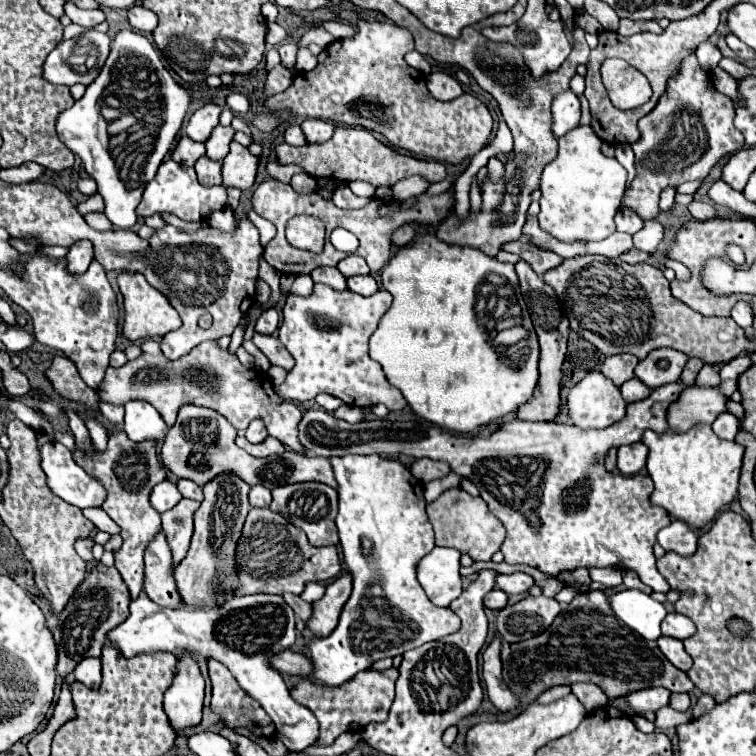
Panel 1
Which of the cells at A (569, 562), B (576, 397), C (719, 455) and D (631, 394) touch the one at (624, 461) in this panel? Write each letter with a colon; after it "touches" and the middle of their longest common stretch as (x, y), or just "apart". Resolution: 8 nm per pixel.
A: touches (628, 475)
B: apart
C: touches (647, 451)
D: apart

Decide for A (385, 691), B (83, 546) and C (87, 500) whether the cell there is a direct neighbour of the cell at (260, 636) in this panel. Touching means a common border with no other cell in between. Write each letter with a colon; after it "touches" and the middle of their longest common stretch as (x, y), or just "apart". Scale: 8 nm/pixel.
A: touches (310, 711)
B: apart
C: apart

